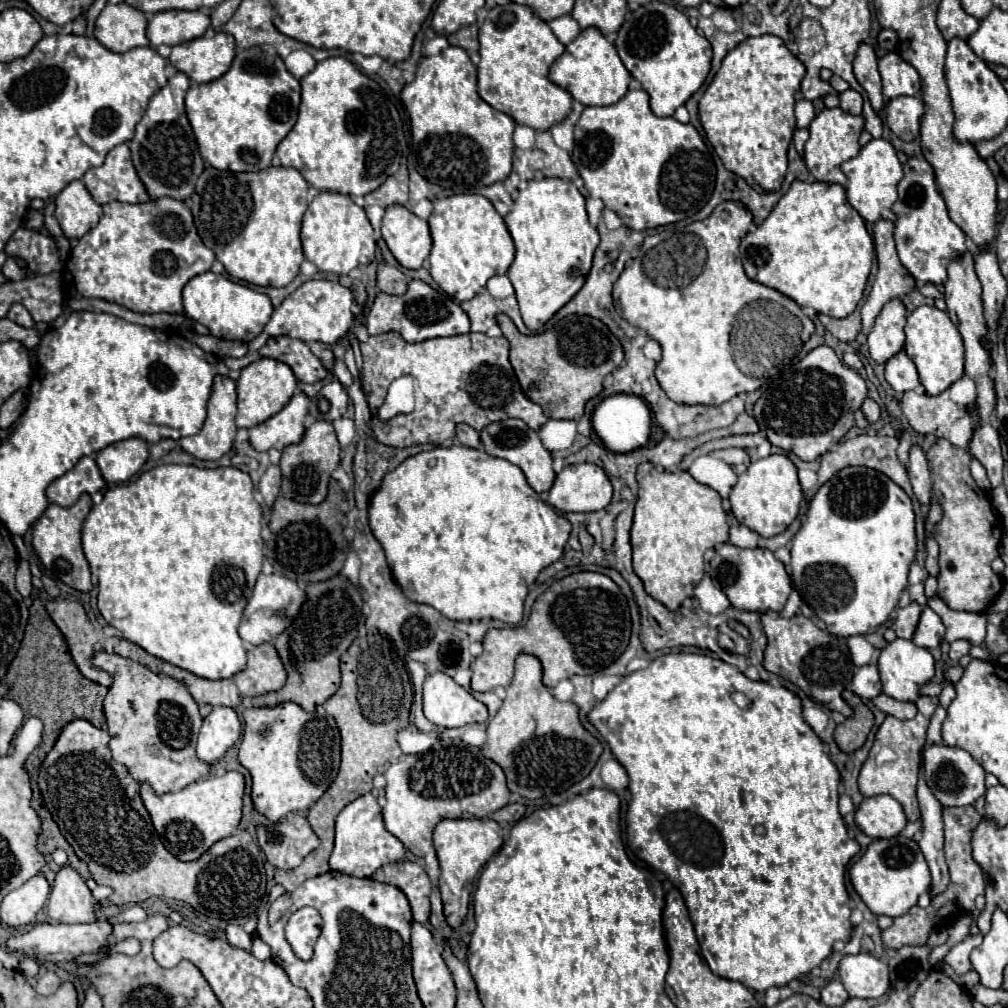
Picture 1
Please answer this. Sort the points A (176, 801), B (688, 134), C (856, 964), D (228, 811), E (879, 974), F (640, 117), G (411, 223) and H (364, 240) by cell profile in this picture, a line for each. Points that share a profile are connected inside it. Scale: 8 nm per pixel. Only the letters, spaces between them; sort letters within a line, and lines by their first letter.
A D
B F
C E
G
H

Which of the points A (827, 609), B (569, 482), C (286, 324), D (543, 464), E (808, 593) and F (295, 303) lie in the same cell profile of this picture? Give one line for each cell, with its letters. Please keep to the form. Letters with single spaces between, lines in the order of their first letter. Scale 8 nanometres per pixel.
A E
B
C F
D

